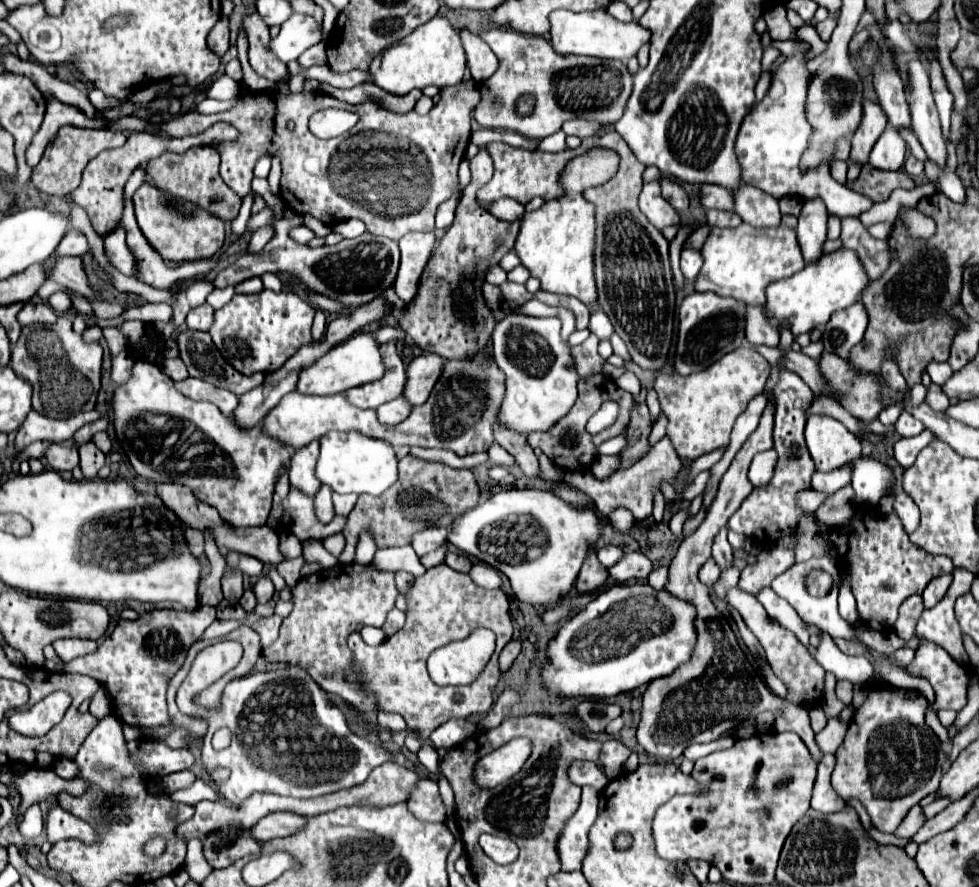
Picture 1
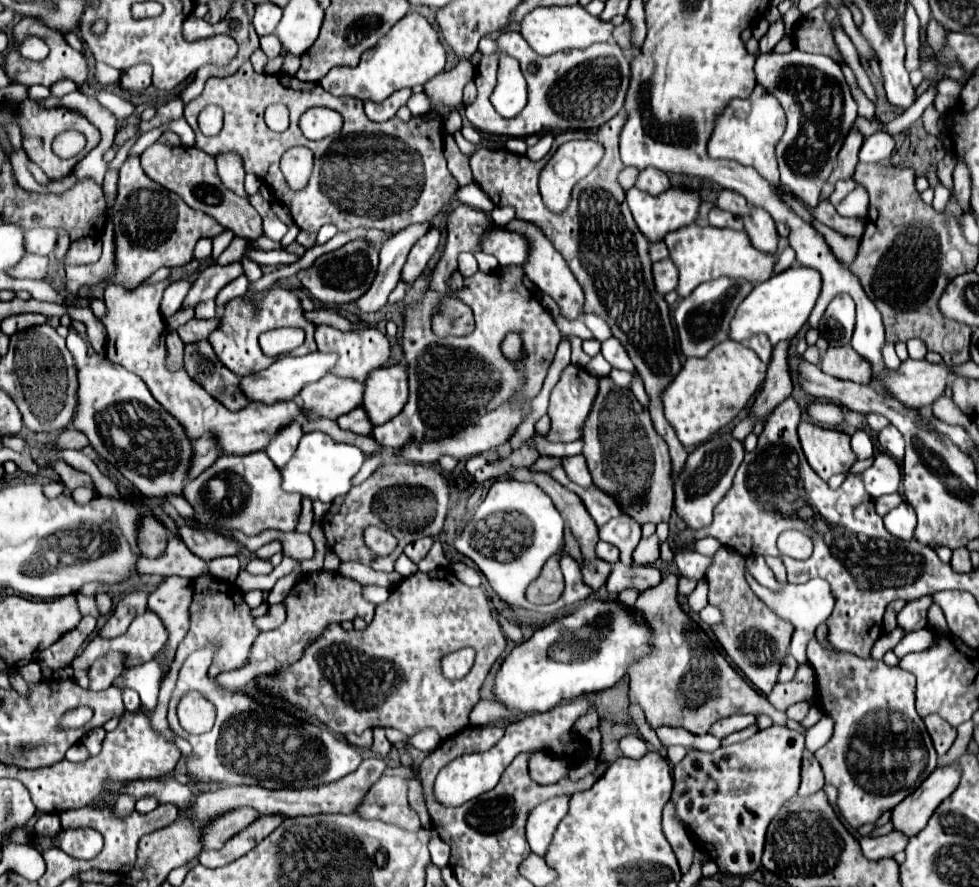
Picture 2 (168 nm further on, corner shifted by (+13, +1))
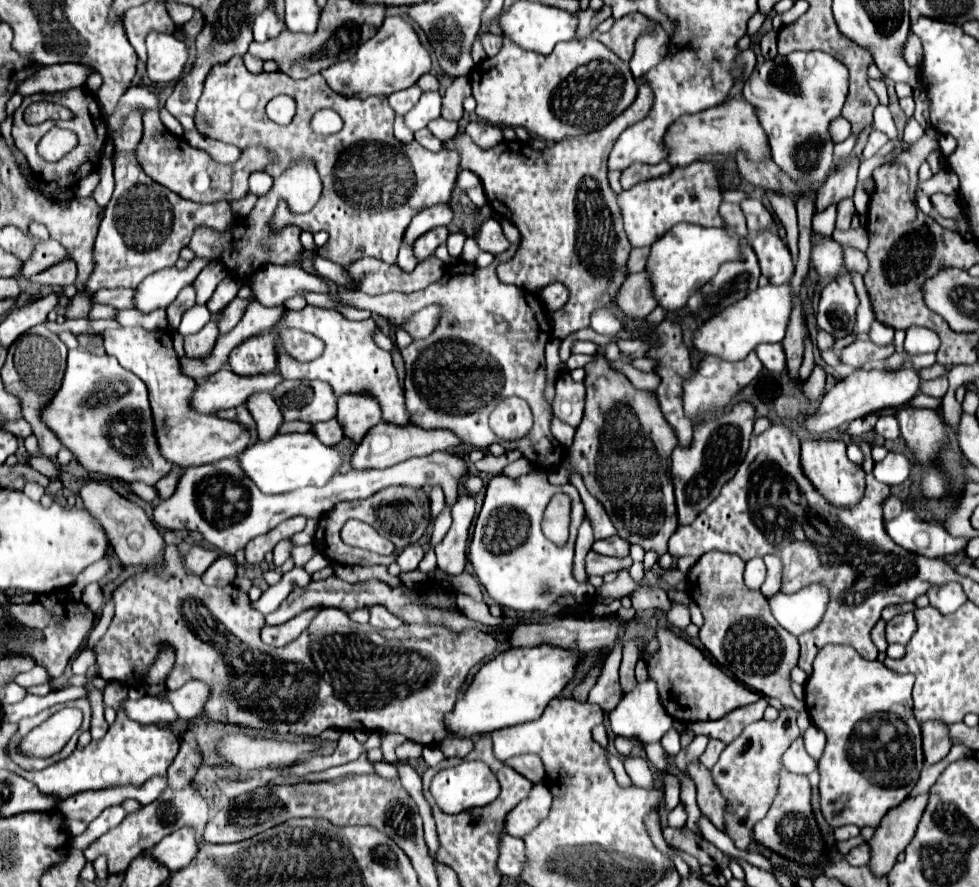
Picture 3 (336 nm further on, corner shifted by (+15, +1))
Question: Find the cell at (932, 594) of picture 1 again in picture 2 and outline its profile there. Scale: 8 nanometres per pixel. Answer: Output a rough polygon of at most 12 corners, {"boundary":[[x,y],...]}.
{"boundary":[[932,598],[910,600],[898,614],[906,632],[926,628]]}

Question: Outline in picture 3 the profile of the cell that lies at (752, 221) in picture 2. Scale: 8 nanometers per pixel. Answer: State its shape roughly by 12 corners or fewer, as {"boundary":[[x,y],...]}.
{"boundary":[[772,230],[750,240],[770,284],[788,284],[794,262]]}

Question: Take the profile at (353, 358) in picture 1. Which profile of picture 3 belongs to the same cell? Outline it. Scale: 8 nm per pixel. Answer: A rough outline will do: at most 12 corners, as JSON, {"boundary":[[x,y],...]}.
{"boundary":[[228,368],[196,384],[200,414],[236,408],[254,392],[272,392],[278,372],[238,376]]}

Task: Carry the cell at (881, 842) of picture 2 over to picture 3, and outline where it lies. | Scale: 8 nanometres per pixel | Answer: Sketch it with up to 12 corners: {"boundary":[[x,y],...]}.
{"boundary":[[868,844],[852,848],[844,856],[852,866],[864,866],[870,860]]}

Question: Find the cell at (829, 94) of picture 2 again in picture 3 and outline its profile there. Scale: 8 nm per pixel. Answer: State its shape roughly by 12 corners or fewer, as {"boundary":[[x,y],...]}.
{"boundary":[[810,50],[756,64],[744,98],[800,184],[832,168],[848,68]]}

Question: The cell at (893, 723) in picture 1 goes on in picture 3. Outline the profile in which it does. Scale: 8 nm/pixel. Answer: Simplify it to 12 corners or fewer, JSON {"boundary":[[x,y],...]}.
{"boundary":[[824,646],[804,686],[832,828],[878,828],[924,766],[912,674]]}

